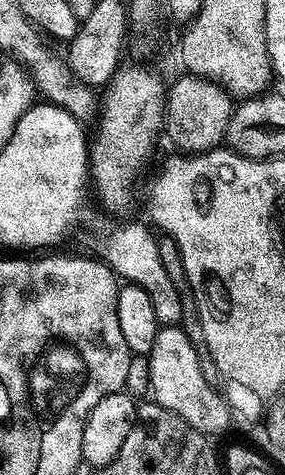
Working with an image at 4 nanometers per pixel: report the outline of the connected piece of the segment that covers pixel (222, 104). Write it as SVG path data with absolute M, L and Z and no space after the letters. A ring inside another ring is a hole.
M182 75L175 85L169 86L166 95L165 136L170 136L171 143L178 148L175 150L186 155L217 149L225 142L231 112L232 98L226 90L203 77Z

